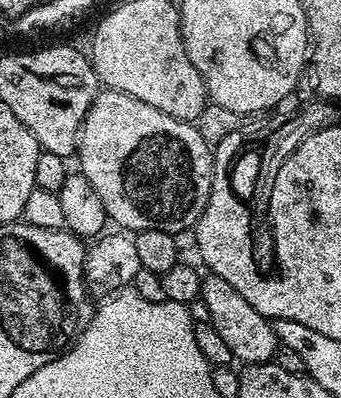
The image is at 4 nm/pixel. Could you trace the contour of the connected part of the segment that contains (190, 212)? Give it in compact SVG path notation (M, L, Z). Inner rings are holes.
M101 89L96 97L92 99L91 104L88 105L88 111L84 114L84 123L80 126L79 158L79 173L84 174L86 180L90 180L94 192L98 192L99 198L102 199L102 208L106 208L109 219L113 223L117 222L120 225L117 227L123 228L125 231L164 230L167 234L179 235L180 230L186 229L187 226L188 229L195 227L196 221L202 216L202 212L208 203L210 184L212 183L212 150L206 144L206 140L202 140L202 136L198 136L195 125L178 120L174 116L170 116L166 112L162 112L158 108L154 108L121 90Z

